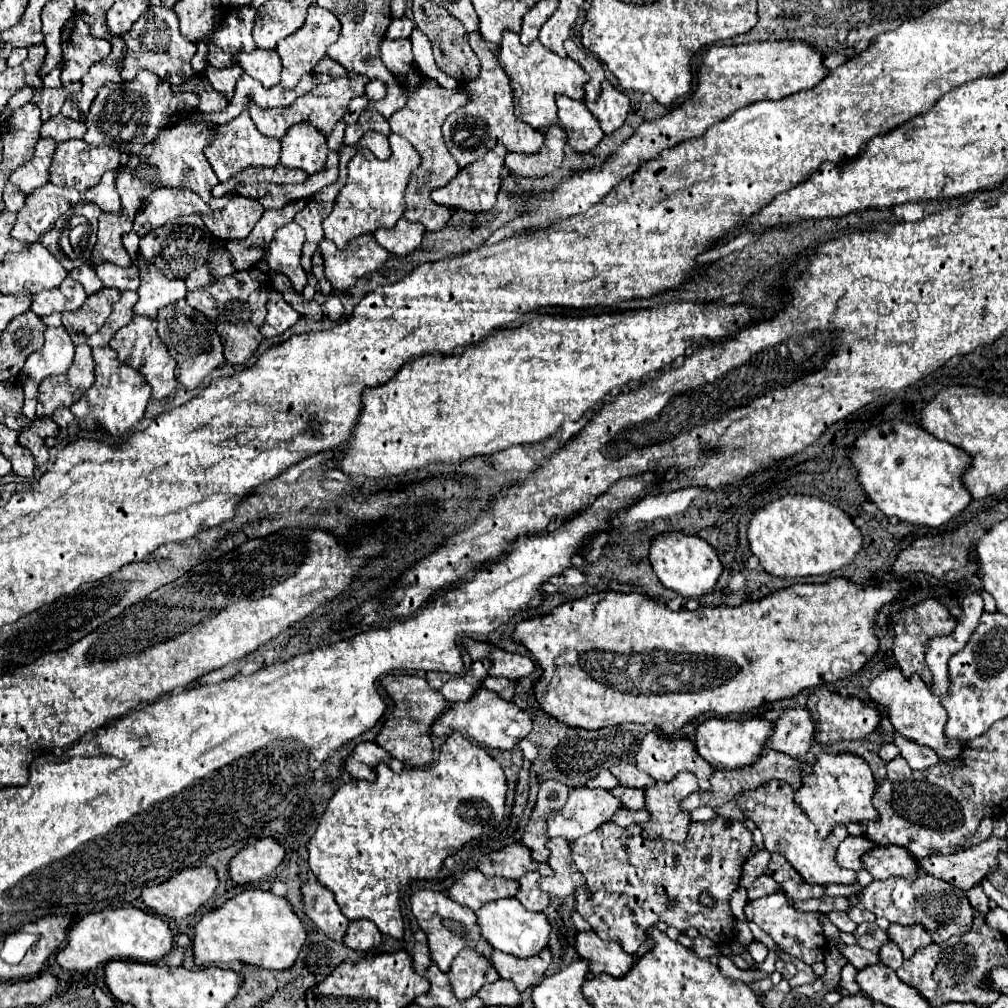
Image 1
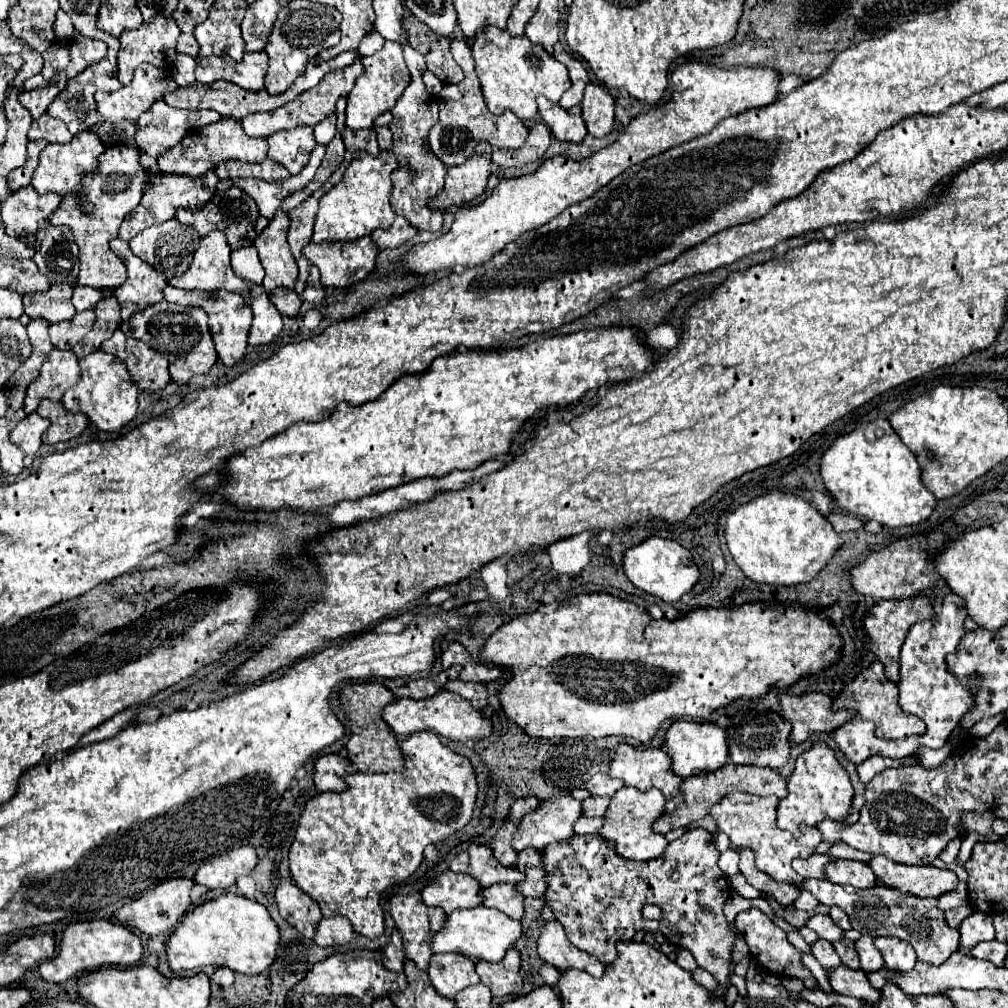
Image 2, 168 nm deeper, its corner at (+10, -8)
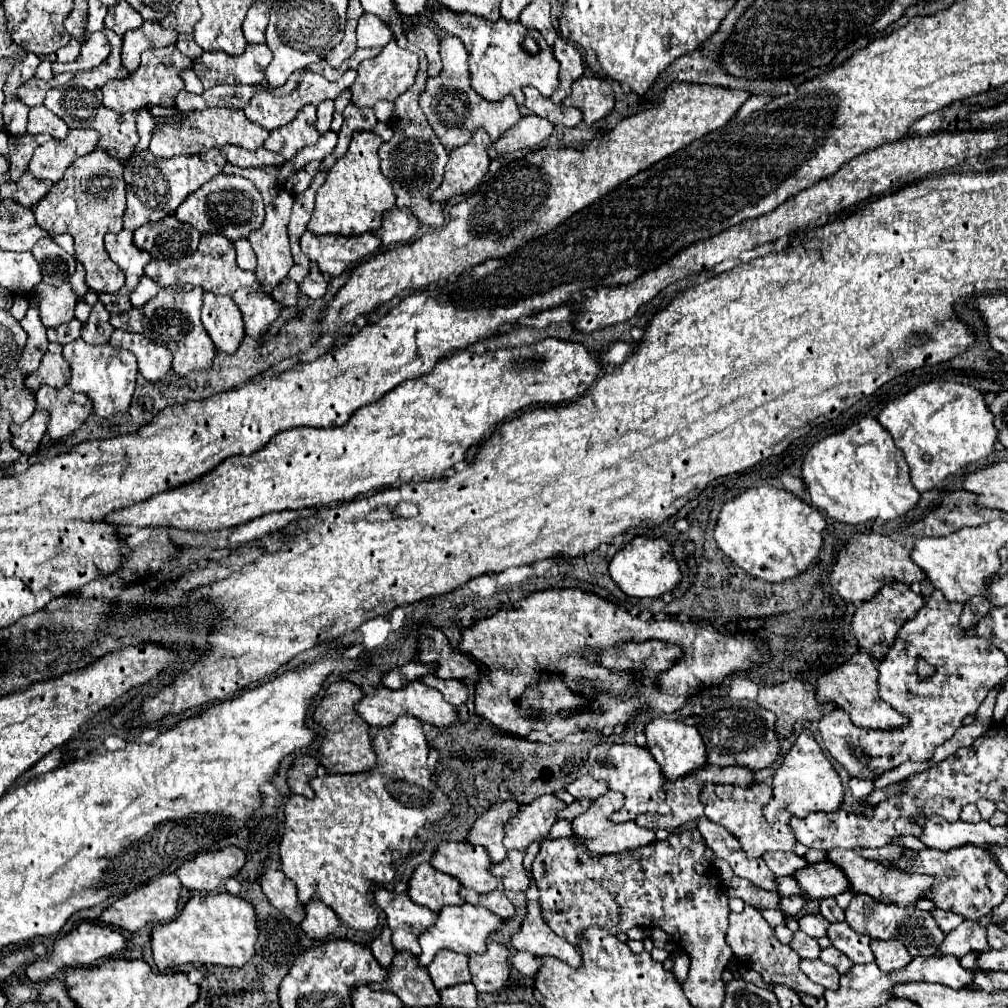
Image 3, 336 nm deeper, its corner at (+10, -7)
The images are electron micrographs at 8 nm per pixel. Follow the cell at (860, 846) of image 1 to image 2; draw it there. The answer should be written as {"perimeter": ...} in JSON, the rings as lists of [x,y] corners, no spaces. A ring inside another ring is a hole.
{"perimeter":[[[812,854],[806,860],[796,858],[794,860],[794,870],[798,870],[798,874],[802,874],[802,878],[824,878],[824,866],[830,860],[832,858],[826,856],[826,854]]]}

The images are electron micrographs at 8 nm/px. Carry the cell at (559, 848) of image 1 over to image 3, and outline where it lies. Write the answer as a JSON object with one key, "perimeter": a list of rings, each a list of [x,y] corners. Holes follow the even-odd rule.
{"perimeter":[[[508,851],[502,863],[492,865],[492,873],[502,877],[502,885],[506,891],[520,891],[526,893],[530,887],[528,871],[524,869],[524,855],[526,851]]]}

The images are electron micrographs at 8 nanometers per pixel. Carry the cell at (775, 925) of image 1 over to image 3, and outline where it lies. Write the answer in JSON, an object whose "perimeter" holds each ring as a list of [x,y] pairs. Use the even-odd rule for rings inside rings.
{"perimeter":[[[746,905],[742,913],[730,913],[730,927],[728,927],[728,933],[726,933],[726,943],[732,947],[734,957],[740,959],[742,963],[746,963],[748,967],[752,967],[754,971],[758,971],[766,983],[790,985],[796,991],[802,991],[802,993],[812,995],[812,997],[824,995],[826,989],[822,989],[822,985],[816,985],[814,981],[810,981],[800,971],[798,953],[792,947],[782,945],[776,939],[774,929],[768,925],[768,921],[762,917],[762,913],[758,909]]]}

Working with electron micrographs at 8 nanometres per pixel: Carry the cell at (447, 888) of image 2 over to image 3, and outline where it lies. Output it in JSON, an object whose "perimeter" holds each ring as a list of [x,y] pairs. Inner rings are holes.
{"perimeter":[[[422,863],[416,867],[410,879],[408,895],[414,903],[432,911],[440,911],[446,905],[464,905],[460,887],[462,885],[456,877],[434,869],[430,863]]]}

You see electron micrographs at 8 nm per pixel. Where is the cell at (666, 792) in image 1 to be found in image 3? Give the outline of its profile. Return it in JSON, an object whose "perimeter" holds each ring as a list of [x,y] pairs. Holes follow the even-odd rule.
{"perimeter":[[[608,791],[606,795],[598,797],[586,813],[582,813],[580,817],[574,819],[574,835],[584,845],[588,845],[590,851],[600,853],[600,855],[622,853],[622,851],[630,851],[630,849],[638,849],[638,847],[654,843],[656,841],[654,831],[640,831],[640,827],[634,821],[628,821],[628,823],[614,823],[612,821],[612,813],[622,809],[622,805],[624,805],[624,795],[618,791]]]}

